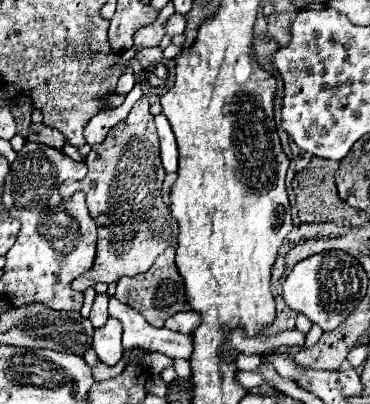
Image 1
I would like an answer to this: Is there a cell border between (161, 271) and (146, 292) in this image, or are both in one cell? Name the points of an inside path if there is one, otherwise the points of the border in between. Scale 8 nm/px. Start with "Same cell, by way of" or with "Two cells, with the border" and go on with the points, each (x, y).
Same cell, by way of (147, 293)

